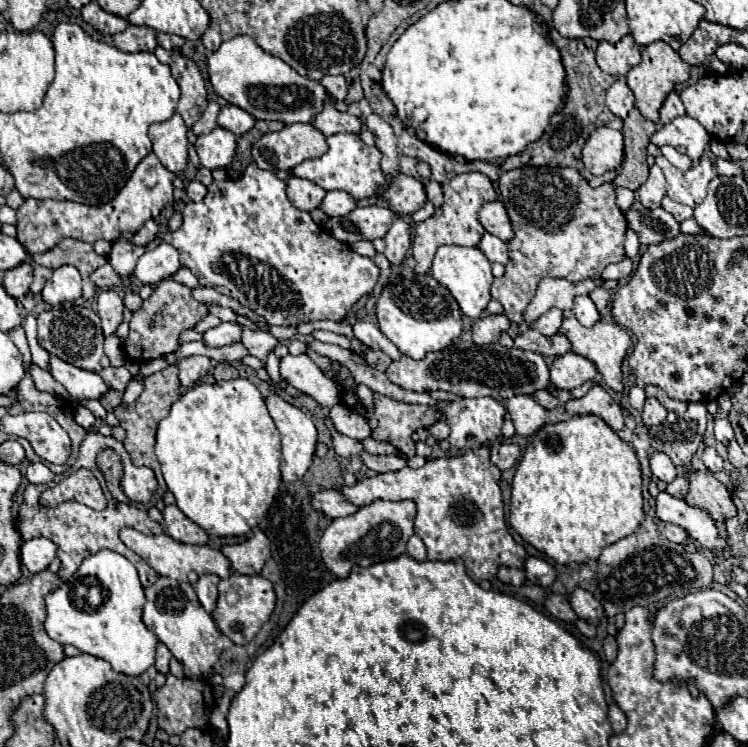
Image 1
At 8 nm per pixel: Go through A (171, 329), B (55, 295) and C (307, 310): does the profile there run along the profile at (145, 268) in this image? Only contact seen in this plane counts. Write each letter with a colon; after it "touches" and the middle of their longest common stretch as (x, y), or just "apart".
A: touches (162, 280)
B: apart
C: touches (176, 249)

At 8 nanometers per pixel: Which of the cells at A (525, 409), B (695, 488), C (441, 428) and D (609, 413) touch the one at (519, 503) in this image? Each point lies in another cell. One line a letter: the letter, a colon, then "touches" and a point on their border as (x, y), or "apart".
A: touches (538, 430)
B: apart
C: apart
D: touches (597, 416)

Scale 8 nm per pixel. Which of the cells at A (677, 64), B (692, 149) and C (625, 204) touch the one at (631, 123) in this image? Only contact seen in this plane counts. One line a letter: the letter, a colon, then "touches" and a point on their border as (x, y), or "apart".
A: touches (644, 116)
B: touches (653, 133)
C: touches (626, 188)

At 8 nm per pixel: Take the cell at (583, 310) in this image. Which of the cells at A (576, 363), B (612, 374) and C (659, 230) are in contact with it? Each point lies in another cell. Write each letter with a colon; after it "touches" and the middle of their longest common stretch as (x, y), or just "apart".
A: apart
B: touches (583, 324)
C: apart

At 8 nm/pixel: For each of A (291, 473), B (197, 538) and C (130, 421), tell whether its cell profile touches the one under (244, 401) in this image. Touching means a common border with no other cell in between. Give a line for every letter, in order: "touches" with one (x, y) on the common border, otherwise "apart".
A: touches (279, 436)
B: touches (191, 519)
C: touches (159, 421)

